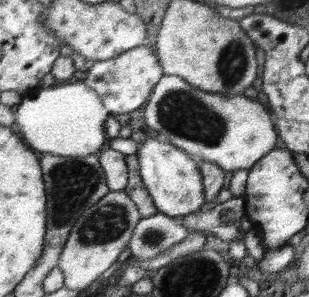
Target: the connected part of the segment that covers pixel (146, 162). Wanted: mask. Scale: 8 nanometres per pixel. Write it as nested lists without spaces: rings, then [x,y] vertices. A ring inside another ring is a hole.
[[[158,137],[146,138],[142,146],[138,146],[136,158],[138,158],[142,182],[158,212],[178,219],[198,210],[202,211],[201,207],[206,204],[204,186],[195,158],[172,143],[163,143]]]

